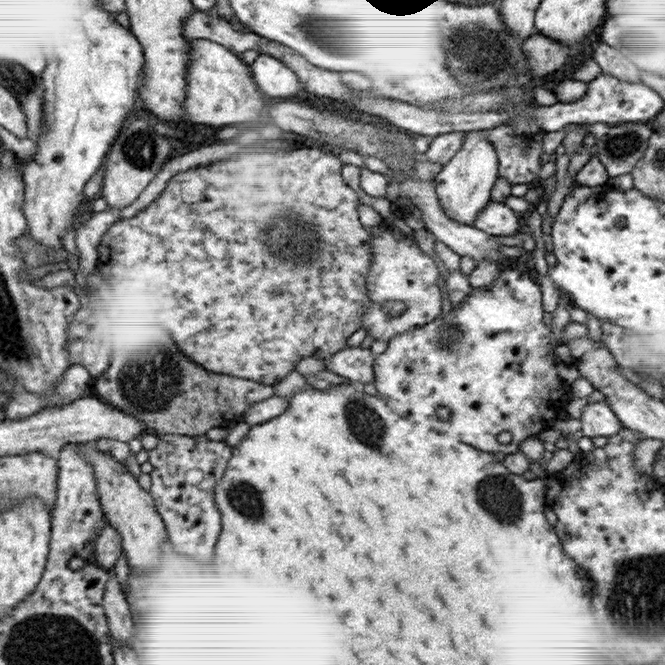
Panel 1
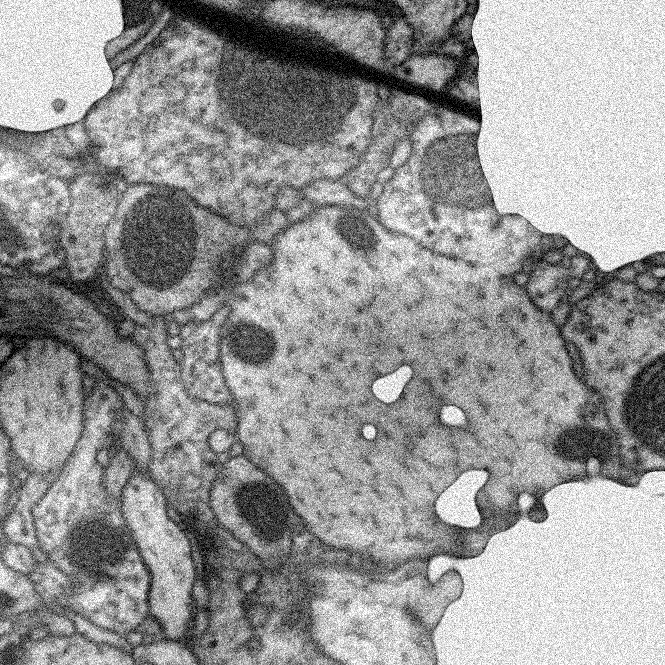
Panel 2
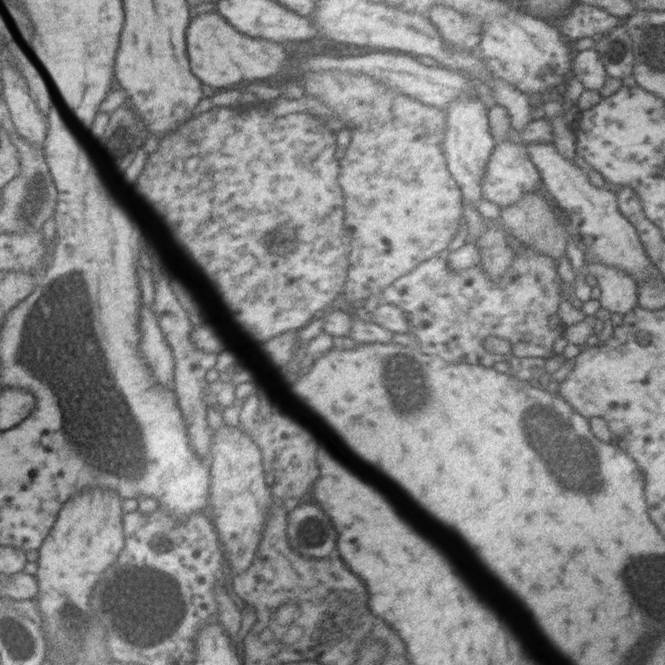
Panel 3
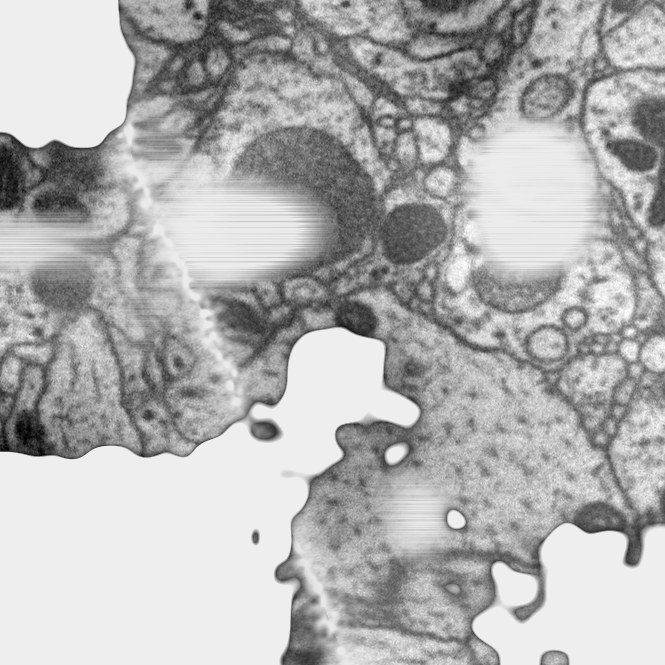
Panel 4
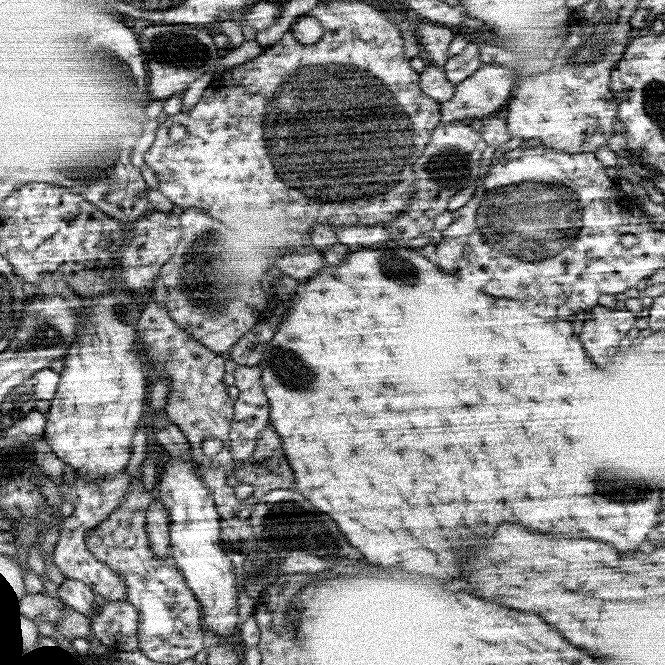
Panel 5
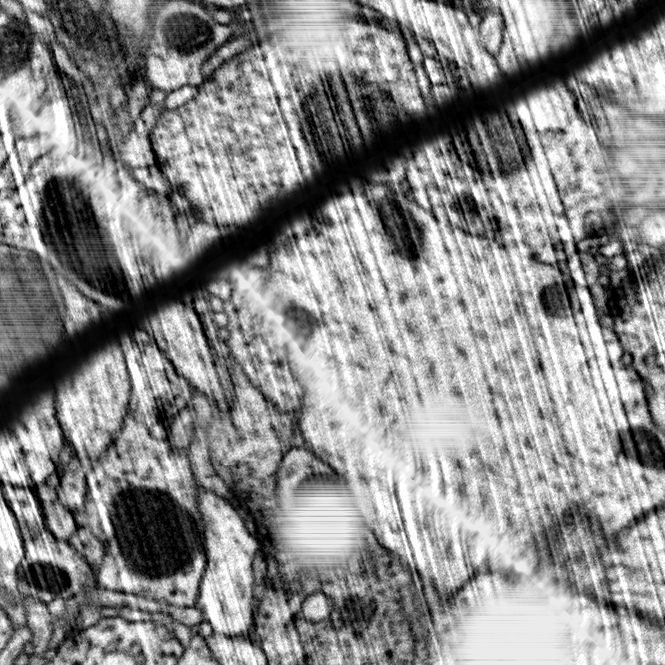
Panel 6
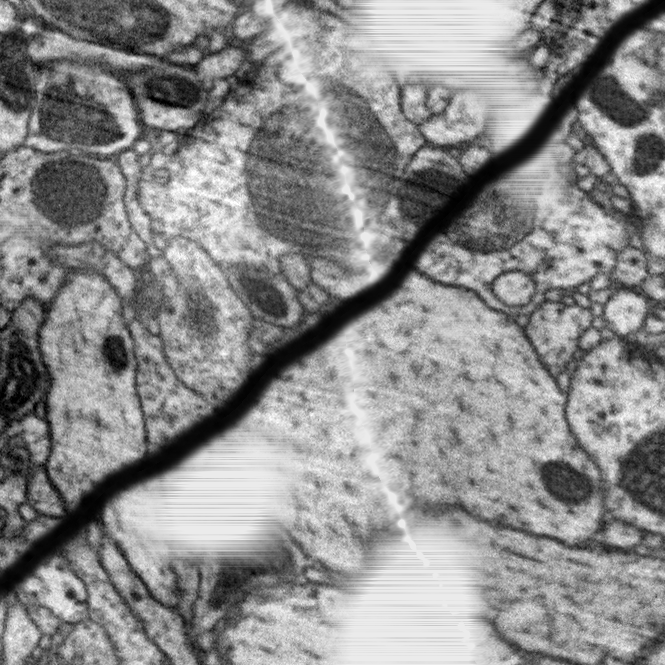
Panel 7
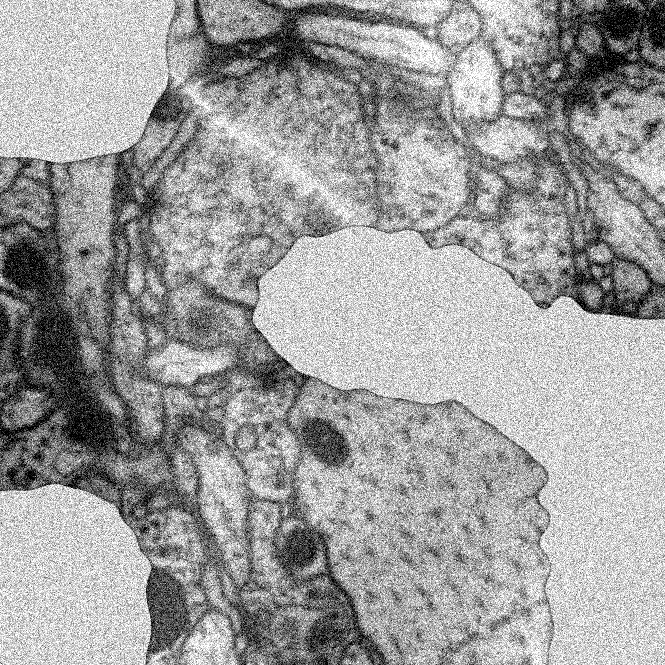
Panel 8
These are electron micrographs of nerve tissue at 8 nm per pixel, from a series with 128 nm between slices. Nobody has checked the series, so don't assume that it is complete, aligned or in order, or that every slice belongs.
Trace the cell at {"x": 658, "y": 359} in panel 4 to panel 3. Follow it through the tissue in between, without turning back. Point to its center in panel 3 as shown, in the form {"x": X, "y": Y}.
{"x": 618, "y": 293}

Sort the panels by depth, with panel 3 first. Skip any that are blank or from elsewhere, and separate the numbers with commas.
3, 8, 1, 6, 2, 5, 7, 4

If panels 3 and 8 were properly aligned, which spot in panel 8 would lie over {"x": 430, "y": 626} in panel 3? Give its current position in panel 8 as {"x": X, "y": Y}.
{"x": 412, "y": 651}

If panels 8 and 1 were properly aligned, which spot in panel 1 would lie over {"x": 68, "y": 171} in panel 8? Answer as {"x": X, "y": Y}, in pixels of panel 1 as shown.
{"x": 34, "y": 217}

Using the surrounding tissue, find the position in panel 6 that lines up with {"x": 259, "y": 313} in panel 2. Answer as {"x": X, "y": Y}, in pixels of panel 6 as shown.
{"x": 287, "y": 280}

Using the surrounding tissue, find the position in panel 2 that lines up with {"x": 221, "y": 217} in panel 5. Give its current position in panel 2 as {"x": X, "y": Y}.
{"x": 165, "y": 175}

